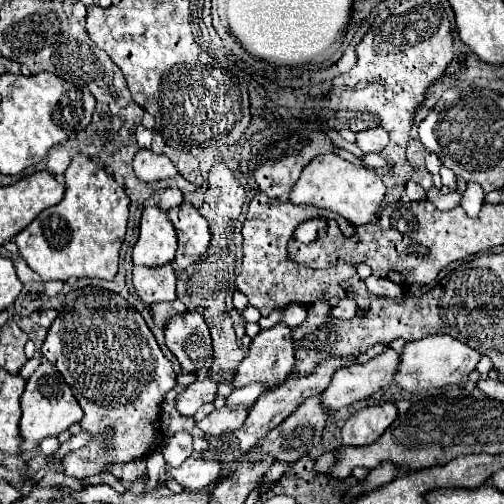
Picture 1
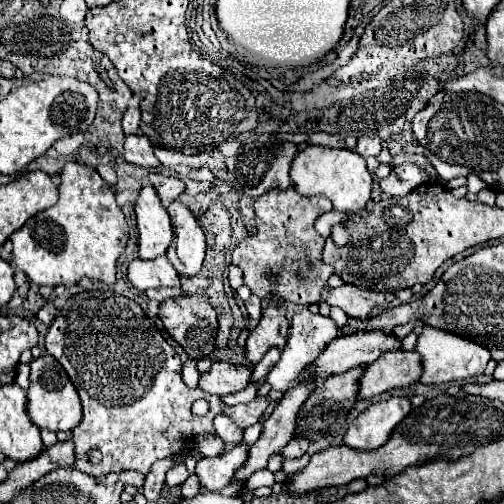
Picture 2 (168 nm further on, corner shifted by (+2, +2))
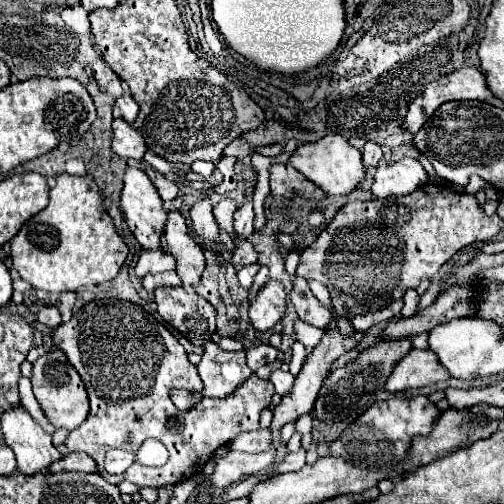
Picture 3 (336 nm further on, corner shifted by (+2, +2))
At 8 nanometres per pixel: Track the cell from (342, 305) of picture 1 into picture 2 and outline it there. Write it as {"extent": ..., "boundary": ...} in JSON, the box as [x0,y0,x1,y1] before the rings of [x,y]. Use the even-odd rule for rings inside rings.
{"extent":[266,310,338,390],"boundary":[[[302,310],[302,312],[294,314],[292,320],[290,320],[288,344],[286,344],[286,348],[282,352],[282,358],[270,368],[270,372],[266,376],[266,382],[274,390],[288,390],[298,380],[298,376],[304,372],[304,368],[310,364],[310,360],[314,360],[324,350],[324,346],[330,340],[334,340],[336,336],[338,336],[338,326],[336,326],[336,322],[330,316],[312,314],[310,310]]]}

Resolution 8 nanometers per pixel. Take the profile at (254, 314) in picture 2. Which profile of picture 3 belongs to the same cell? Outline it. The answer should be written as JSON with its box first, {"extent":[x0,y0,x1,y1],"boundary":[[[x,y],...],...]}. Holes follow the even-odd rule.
{"extent":[249,265,269,300],"boundary":[[[261,265],[258,273],[254,277],[253,284],[249,289],[249,300],[251,300],[259,290],[269,280],[269,268],[266,265]]]}

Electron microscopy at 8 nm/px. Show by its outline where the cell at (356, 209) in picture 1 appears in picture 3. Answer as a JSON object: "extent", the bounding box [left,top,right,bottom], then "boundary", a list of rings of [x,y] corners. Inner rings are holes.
{"extent":[290,134,364,196],"boundary":[[[330,134],[316,142],[298,146],[296,152],[290,156],[290,164],[296,170],[300,170],[308,180],[312,180],[316,186],[320,186],[326,194],[332,194],[332,196],[348,194],[364,180],[362,154],[342,134]]]}

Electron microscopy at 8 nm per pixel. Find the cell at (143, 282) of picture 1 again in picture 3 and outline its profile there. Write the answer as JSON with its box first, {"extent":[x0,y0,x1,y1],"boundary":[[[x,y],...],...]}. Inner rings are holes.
{"extent":[136,248,176,278],"boundary":[[[162,248],[158,250],[142,250],[138,256],[138,264],[136,264],[136,276],[142,278],[146,274],[158,274],[158,272],[166,272],[166,270],[174,270],[176,260],[172,260],[172,256],[168,256],[168,252],[164,252]]]}

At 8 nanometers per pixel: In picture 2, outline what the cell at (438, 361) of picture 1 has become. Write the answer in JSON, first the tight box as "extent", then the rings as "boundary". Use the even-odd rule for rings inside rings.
{"extent":[414,326,490,386],"boundary":[[[424,326],[422,334],[418,336],[418,344],[414,348],[422,358],[422,376],[420,376],[420,384],[426,386],[434,386],[434,384],[444,384],[444,382],[466,382],[468,378],[474,378],[478,374],[484,372],[488,360],[490,360],[490,352],[486,348],[482,348],[480,344],[474,344],[466,338],[460,338],[456,334],[432,328],[432,326]]]}

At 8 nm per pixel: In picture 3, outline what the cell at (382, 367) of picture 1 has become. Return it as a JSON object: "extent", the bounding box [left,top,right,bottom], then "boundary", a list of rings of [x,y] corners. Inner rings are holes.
{"extent":[386,350,452,392],"boundary":[[[410,350],[392,370],[386,390],[398,392],[406,388],[420,388],[436,382],[446,382],[452,376],[444,372],[432,350]]]}

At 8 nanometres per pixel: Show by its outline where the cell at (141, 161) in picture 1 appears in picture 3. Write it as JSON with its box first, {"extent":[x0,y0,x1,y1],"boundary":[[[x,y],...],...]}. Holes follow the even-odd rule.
{"extent":[112,118,148,160],"boundary":[[[114,118],[112,132],[114,132],[114,136],[112,136],[112,150],[118,156],[142,160],[142,156],[144,156],[144,152],[148,148],[146,148],[144,138],[140,136],[138,130],[134,130],[128,122],[124,122],[120,118]]]}

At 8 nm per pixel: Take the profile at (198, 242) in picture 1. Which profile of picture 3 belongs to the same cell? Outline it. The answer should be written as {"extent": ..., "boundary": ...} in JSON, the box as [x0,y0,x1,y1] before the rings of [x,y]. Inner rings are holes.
{"extent":[162,210,204,286],"boundary":[[[178,210],[168,212],[168,222],[164,226],[162,248],[176,258],[176,272],[184,286],[194,286],[200,282],[204,272],[204,250],[192,238],[184,216]]]}

